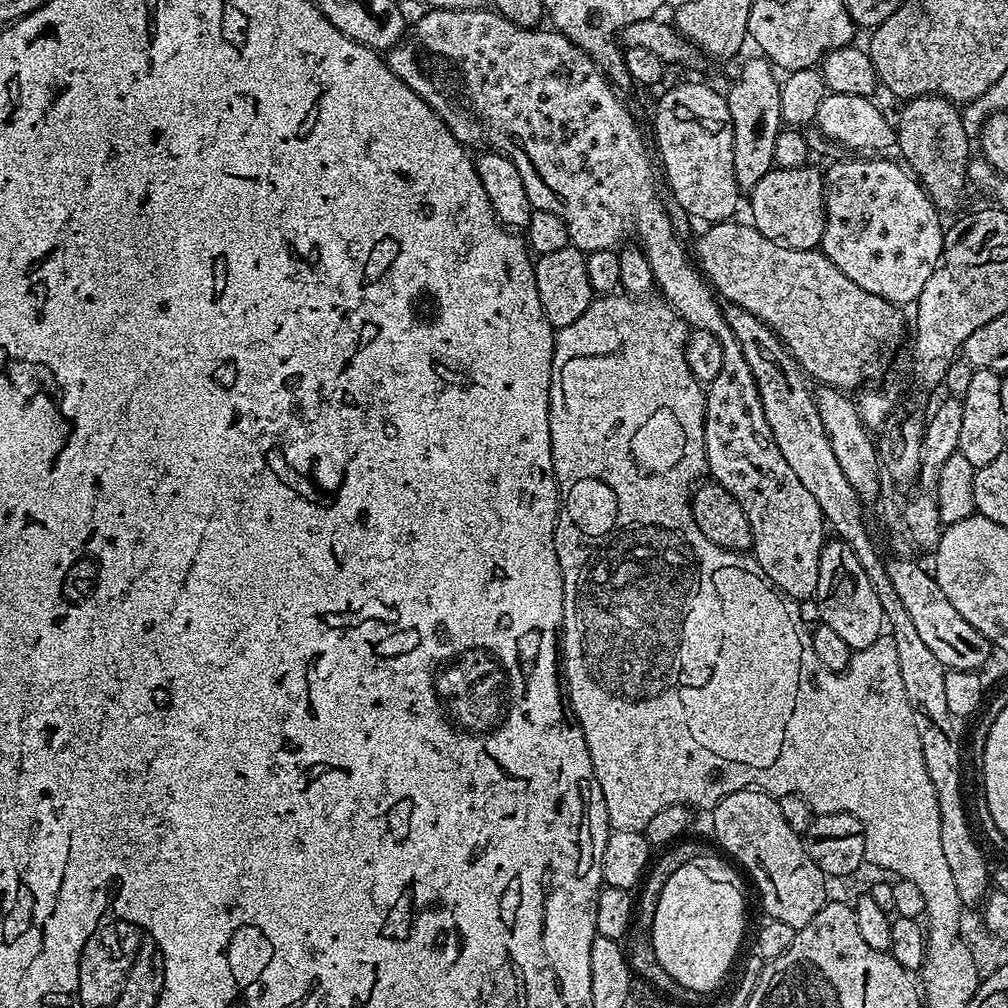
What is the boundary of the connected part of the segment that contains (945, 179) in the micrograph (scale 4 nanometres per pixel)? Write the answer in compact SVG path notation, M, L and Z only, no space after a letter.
M916 96L903 107L896 130L898 152L904 155L903 163L923 184L937 212L959 213L960 203L964 200L964 184L966 186L969 183L970 161L970 153L968 154L970 139L963 129L961 109L953 101L942 96Z

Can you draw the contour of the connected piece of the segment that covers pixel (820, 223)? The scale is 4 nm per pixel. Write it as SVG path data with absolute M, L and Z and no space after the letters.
M813 166L802 168L777 168L773 167L758 182L758 186L750 190L752 196L751 223L766 238L776 240L791 248L816 248L824 233L824 216L826 213L826 180L818 169Z

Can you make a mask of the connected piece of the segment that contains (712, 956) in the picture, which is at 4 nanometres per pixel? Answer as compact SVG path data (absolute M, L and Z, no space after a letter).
M693 862L678 866L678 870L666 878L666 886L662 886L662 896L658 898L658 910L654 910L652 945L662 970L666 970L674 982L695 992L711 994L731 970L732 959L740 948L740 939L744 936L744 896L730 881L719 880L698 865Z

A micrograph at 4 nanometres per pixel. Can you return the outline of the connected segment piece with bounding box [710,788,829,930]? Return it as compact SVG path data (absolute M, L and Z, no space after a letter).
M743 788L719 800L710 816L716 831L715 843L720 843L752 875L771 919L799 930L824 908L829 899L825 874L814 858L806 854L801 833L790 830L786 818L782 818L777 797L754 788Z

